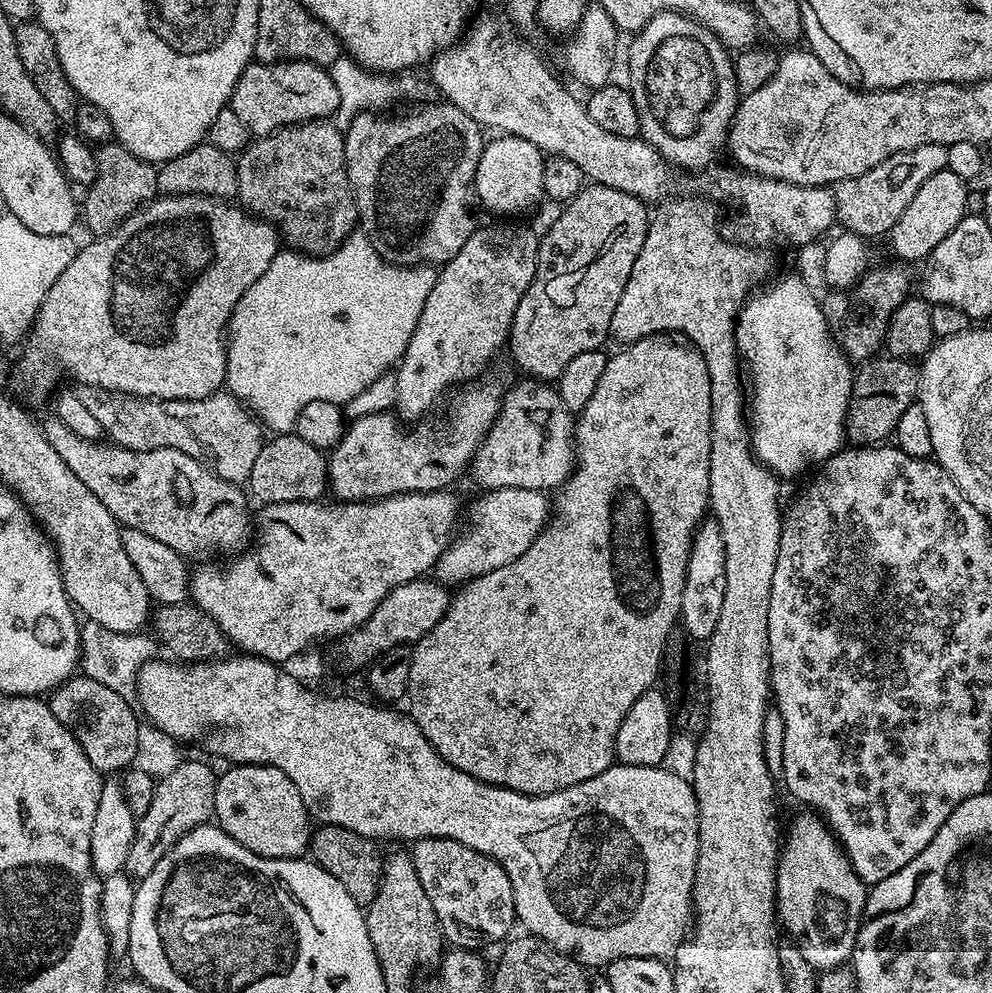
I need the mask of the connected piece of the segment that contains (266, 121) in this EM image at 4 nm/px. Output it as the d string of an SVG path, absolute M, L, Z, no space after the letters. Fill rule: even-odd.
M281 60L279 64L253 62L242 70L232 91L230 107L253 137L268 136L289 124L309 124L311 120L335 117L338 86L334 86L329 69L305 60Z

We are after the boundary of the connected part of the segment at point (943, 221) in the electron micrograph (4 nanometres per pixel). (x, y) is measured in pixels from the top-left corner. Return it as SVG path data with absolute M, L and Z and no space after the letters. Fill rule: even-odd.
M947 170L928 178L918 188L918 194L914 194L910 206L902 210L902 218L898 218L891 230L890 241L893 250L901 256L899 259L917 262L927 260L934 246L938 246L938 242L942 242L942 238L946 238L946 234L950 234L950 230L954 230L954 226L958 226L958 222L964 219L969 191L969 185L960 180L958 174Z

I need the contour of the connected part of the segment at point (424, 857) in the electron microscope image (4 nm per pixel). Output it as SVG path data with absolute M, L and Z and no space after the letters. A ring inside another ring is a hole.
M437 836L415 841L411 845L410 855L414 870L418 870L418 882L422 882L422 890L426 890L430 906L434 906L436 921L439 922L441 933L449 945L460 950L480 950L483 944L499 945L509 939L508 931L511 930L512 924L517 923L514 890L510 886L510 878L506 878L506 870L502 870L500 863L478 850L470 850L470 846L462 846L462 842Z

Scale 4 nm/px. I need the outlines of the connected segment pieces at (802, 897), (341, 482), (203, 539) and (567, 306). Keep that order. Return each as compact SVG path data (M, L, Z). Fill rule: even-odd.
M815 811L804 813L786 828L782 840L780 861L776 867L776 910L779 923L789 932L791 943L806 957L806 962L817 970L839 968L847 965L852 958L852 951L858 938L858 930L865 919L864 903L868 900L869 889L864 881L852 869L848 856L841 848L831 828Z
M488 379L459 385L447 397L444 425L429 432L407 432L391 411L368 412L353 424L351 421L327 457L331 495L344 502L371 502L403 492L451 489L451 484L469 471L492 423L500 417L502 388Z
M58 419L43 421L40 429L46 442L54 446L54 451L62 458L62 462L66 462L66 466L70 466L82 486L86 486L86 490L90 490L90 494L94 494L94 498L98 498L98 502L110 510L117 524L124 528L140 530L142 534L148 534L155 541L170 546L170 550L185 558L212 556L215 552L239 554L249 547L254 536L254 520L250 512L248 516L249 497L245 489L224 480L217 472L201 464L195 456L182 454L182 450L173 448L135 452L117 448L111 442L87 440L78 437Z
M589 183L573 200L567 201L565 208L568 209L553 222L552 229L539 237L536 273L522 302L518 302L506 345L506 352L524 374L545 382L559 381L566 366L570 366L578 354L600 348L603 340L609 339L614 309L622 298L622 290L626 290L634 262L638 262L650 223L649 205L645 201L606 184Z

